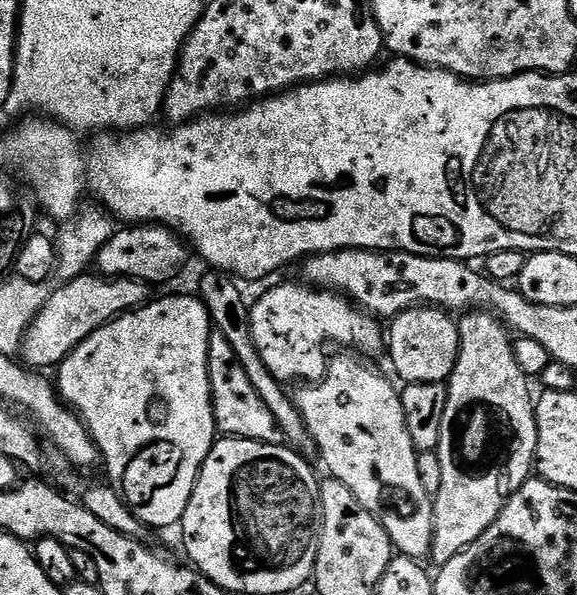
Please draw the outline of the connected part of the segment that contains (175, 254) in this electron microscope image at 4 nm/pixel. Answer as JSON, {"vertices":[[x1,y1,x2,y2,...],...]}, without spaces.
{"vertices":[[134,224,129,228,118,228,115,229,114,235,108,240,108,244,104,244,104,248,100,248,100,252,98,253,98,257,96,259,96,270,99,275,103,278,131,278,132,280,136,280,137,282,144,282,147,284,155,284,154,282,170,282,174,277,177,276,178,273,181,272,182,269,186,266,186,250,188,254,188,246,185,241,179,235,175,234,174,231,170,230,166,226,159,226,157,224]]}

